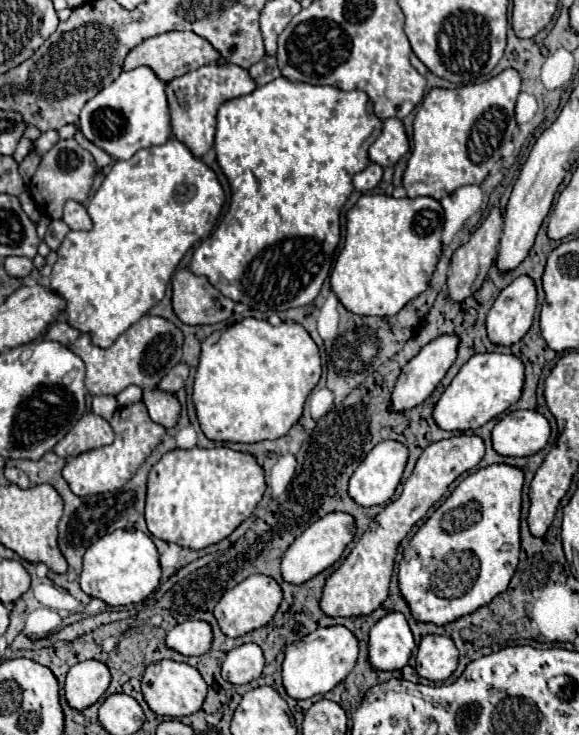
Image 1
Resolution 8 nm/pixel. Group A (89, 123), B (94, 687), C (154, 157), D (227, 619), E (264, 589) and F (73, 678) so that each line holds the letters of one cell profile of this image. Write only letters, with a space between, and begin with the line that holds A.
A
B F
C
D E

